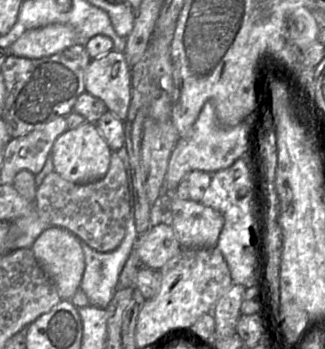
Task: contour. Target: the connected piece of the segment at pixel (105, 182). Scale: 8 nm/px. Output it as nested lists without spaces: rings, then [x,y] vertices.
[[[113,152],[105,176],[84,184],[70,182],[53,170],[37,187],[34,206],[39,216],[51,226],[69,230],[98,252],[113,251],[125,236],[130,212],[124,163]]]

